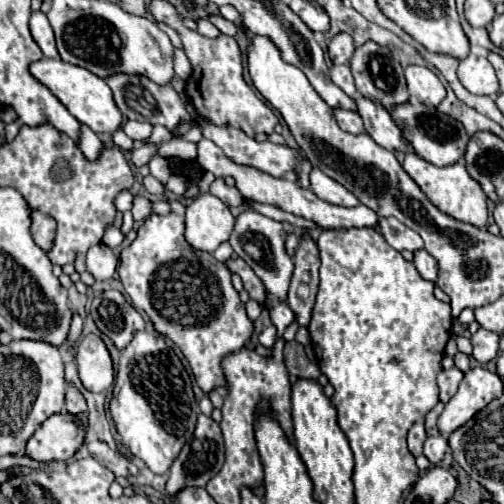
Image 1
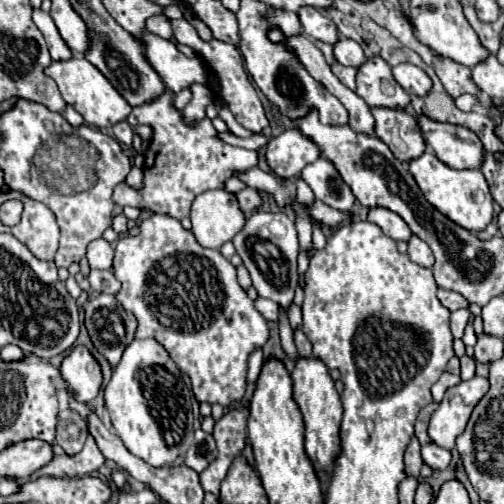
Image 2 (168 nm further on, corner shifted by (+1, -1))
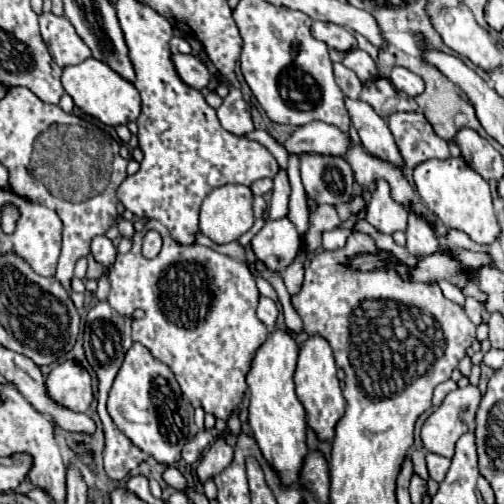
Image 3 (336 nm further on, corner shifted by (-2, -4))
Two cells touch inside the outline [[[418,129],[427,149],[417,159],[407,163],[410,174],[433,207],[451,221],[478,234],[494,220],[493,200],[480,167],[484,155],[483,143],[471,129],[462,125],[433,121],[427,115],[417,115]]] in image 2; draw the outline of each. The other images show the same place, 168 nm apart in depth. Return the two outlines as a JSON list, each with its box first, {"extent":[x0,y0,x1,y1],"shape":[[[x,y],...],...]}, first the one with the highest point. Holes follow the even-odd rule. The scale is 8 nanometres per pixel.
[{"extent":[417,115,484,169],"shape":[[[417,115],[418,129],[422,133],[427,148],[434,152],[439,161],[452,167],[452,169],[478,169],[482,166],[484,155],[483,143],[471,129],[466,129],[462,125],[433,121],[427,115]]]},{"extent":[407,148,494,234],"shape":[[[427,148],[417,159],[407,163],[410,174],[414,176],[418,187],[433,207],[451,221],[468,229],[471,233],[478,234],[494,220],[493,200],[488,183],[480,169],[452,169],[438,160],[434,152]]]}]

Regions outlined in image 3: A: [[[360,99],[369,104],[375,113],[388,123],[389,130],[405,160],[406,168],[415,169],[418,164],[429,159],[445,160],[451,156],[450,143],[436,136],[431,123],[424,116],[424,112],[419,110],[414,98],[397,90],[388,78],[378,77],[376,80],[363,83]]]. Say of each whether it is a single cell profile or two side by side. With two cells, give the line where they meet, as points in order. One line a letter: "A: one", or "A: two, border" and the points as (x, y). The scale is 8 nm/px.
A: two, border (419, 111), (395, 111), (387, 121)

